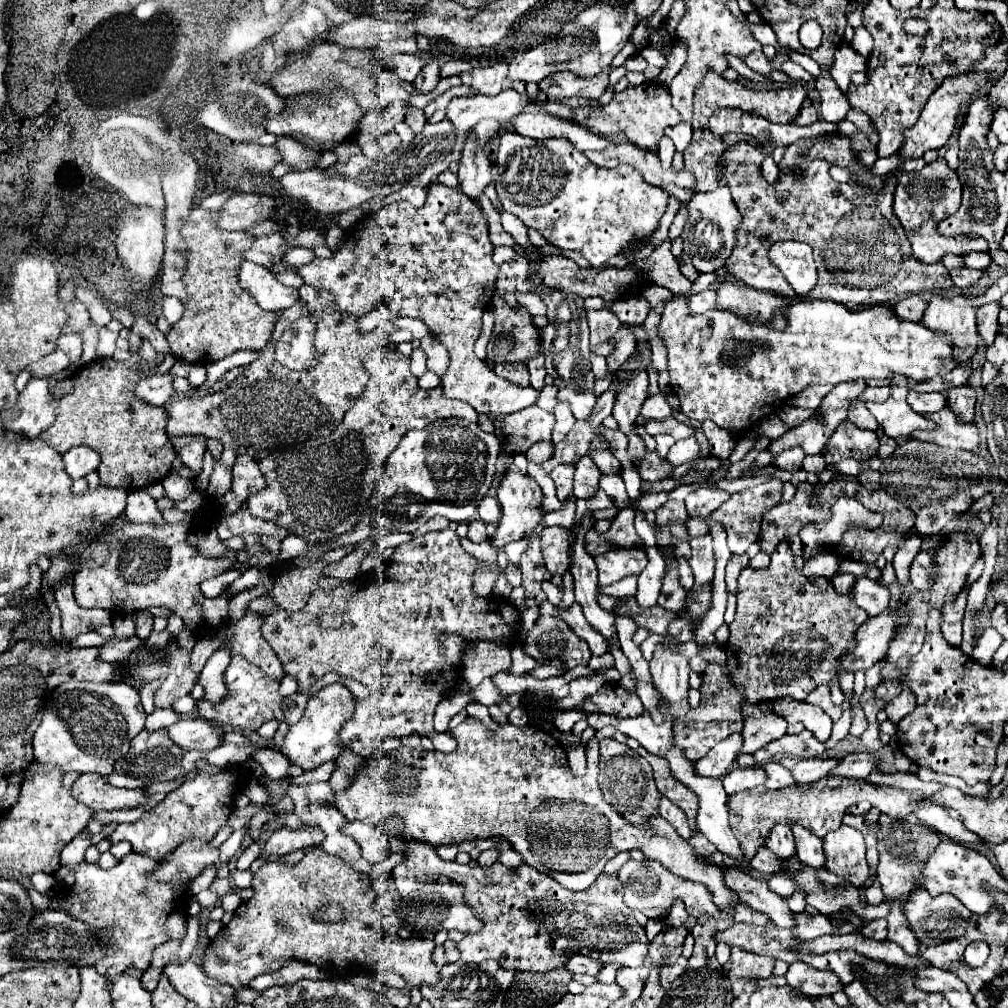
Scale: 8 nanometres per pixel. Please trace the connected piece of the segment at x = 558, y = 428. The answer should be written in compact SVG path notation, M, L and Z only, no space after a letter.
M559 403L557 407L555 407L555 427L553 427L553 445L557 445L559 441L563 441L565 439L565 435L569 433L569 429L573 427L573 423L575 423L575 417L573 417L573 413L571 413L571 409L569 409L569 405L567 403Z

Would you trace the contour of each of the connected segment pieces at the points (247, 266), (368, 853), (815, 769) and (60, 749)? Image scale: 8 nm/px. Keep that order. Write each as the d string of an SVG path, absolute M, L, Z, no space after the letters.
M251 261L241 263L237 279L239 279L239 285L265 311L287 309L287 307L295 305L295 301L299 299L299 293L295 289L289 289L289 287L281 285L267 267L251 263Z
M351 821L351 823L345 825L343 831L347 835L351 835L359 843L365 861L379 863L379 861L385 861L391 855L391 847L389 847L387 835L381 833L373 823Z
M785 757L779 761L789 773L793 775L795 783L801 785L811 785L825 777L835 765L837 759L797 759L797 757Z
M67 681L53 689L43 721L33 735L33 753L41 763L55 763L63 771L107 775L113 763L127 755L131 739L143 729L145 711L137 689L125 683Z

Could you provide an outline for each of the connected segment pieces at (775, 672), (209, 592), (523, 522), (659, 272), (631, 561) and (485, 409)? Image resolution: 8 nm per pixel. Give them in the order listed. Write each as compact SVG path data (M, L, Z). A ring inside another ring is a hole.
M787 539L781 541L781 543L777 545L775 553L771 555L769 567L759 569L759 571L753 571L753 569L745 567L745 569L741 571L741 575L739 575L739 593L737 593L737 615L735 615L735 621L729 625L731 635L729 635L729 641L727 641L727 663L725 663L725 669L727 669L729 673L723 671L723 665L721 665L719 661L709 661L705 673L701 673L701 681L703 681L701 687L699 687L699 691L701 691L701 703L699 703L699 707L689 709L689 715L681 717L681 721L675 721L675 725L673 725L673 743L675 743L677 747L685 749L685 757L689 757L691 761L697 761L697 759L705 757L707 751L709 751L715 743L723 741L725 737L729 737L729 735L733 735L733 733L741 733L741 731L743 731L745 713L743 713L741 705L743 705L745 701L755 705L755 703L767 703L767 701L773 701L773 697L785 697L785 695L789 695L789 697L793 697L793 699L797 699L797 701L805 699L817 685L827 683L827 681L833 679L833 675L837 673L837 659L839 659L839 655L843 655L845 651L851 651L851 649L853 649L853 633L855 633L855 631L859 629L859 625L863 625L867 619L869 619L869 615L867 615L865 611L857 609L857 605L853 605L853 599L851 599L849 595L841 595L841 593L835 591L831 579L827 579L827 577L807 577L807 575L803 575L803 573L795 567L795 553L793 553L789 541L787 541Z
M225 571L225 573L221 573L221 575L217 575L217 577L213 577L213 579L205 581L205 583L201 583L201 591L203 591L205 597L215 599L215 597L219 597L219 595L225 591L225 587L227 587L229 583L233 583L237 577L239 577L239 571Z
M511 463L509 469L503 473L503 479L497 485L497 501L501 505L501 521L499 521L493 541L491 541L493 547L503 547L511 541L523 539L523 535L527 531L533 531L537 527L537 523L541 521L541 515L543 515L541 503L543 503L545 495L541 491L539 483L529 475L513 475L513 471L515 471L515 465Z
M667 237L647 259L637 259L631 265L639 269L649 283L667 287L673 293L683 293L691 289L691 281L679 271L679 261L671 255L671 247L672 242Z
M617 549L617 551L611 551L611 557L613 553L617 555L617 565L615 563L607 563L607 577L599 577L601 585L611 585L627 575L639 575L645 565L647 565L647 555L645 551L625 551L625 549Z
M431 183L421 209L413 209L405 201L395 201L385 205L379 217L369 215L359 225L365 227L357 227L333 257L313 259L309 265L297 269L305 285L329 291L337 309L355 317L367 315L381 301L403 317L421 319L449 349L451 361L441 375L445 397L469 403L477 415L509 415L533 405L539 395L537 389L519 387L497 377L473 353L485 311L477 309L477 305L481 305L481 298L491 298L497 277L497 265L491 261L489 225L479 203L469 201L459 189ZM433 301L441 301L441 311L433 309Z

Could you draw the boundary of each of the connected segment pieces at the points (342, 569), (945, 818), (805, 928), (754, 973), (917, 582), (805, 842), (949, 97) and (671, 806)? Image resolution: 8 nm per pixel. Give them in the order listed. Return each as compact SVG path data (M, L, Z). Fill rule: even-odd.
M355 547L355 549L353 549L349 555L345 555L341 561L337 561L335 565L329 565L329 567L325 569L325 575L335 577L335 579L341 579L341 581L355 579L355 577L361 573L359 565L361 565L361 559L363 559L367 553L369 553L369 551L367 551L365 547Z
M917 805L915 807L915 817L919 819L919 823L939 831L941 835L949 837L951 841L957 843L973 843L979 841L979 837L975 833L969 833L969 829L963 827L963 821L953 819L943 807L935 807L935 805Z
M795 913L793 915L793 937L797 941L809 941L815 939L819 935L827 935L827 933L851 933L855 931L855 927L851 925L843 925L841 929L835 929L829 925L829 915L809 915L809 913Z
M739 947L731 949L731 959L723 965L725 975L733 983L732 993L738 997L743 993L743 985L749 981L757 981L763 977L771 977L773 971L773 957L763 957L757 953L745 953Z
M919 551L909 567L909 575L911 575L911 583L915 589L927 589L929 585L929 575L937 573L937 565L933 561L933 555L927 551Z
M789 823L789 829L795 835L795 851L797 857L811 865L811 867L823 867L823 841L819 837L813 837L813 833L809 833L805 827L797 825L797 823ZM815 839L815 843L813 843Z
M965 73L965 75L953 75L953 77L947 77L935 91L933 95L929 97L929 101L925 103L921 115L919 115L919 121L905 129L903 133L903 143L901 143L901 149L899 149L899 155L901 159L917 159L917 157L923 157L923 153L927 149L941 149L949 143L949 135L955 127L955 115L959 111L961 105L967 105L969 99L973 95L977 95L985 85L989 83L989 77L987 73Z
M661 795L659 801L659 815L665 817L665 819L677 829L677 833L679 833L683 839L689 841L689 839L693 837L693 831L689 829L689 823L687 823L685 813L683 813L675 803L671 803L671 801L663 795Z

